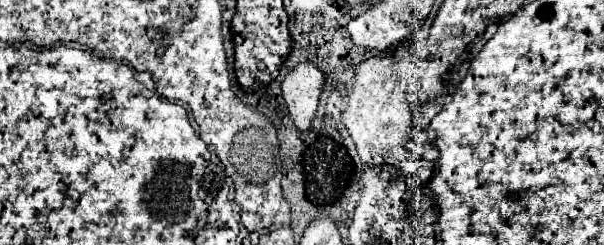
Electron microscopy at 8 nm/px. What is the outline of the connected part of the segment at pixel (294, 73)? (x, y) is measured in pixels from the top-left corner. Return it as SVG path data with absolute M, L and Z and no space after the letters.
M308 60L298 62L282 82L282 94L290 112L290 118L298 130L310 130L310 122L318 108L318 96L324 86L322 72Z

